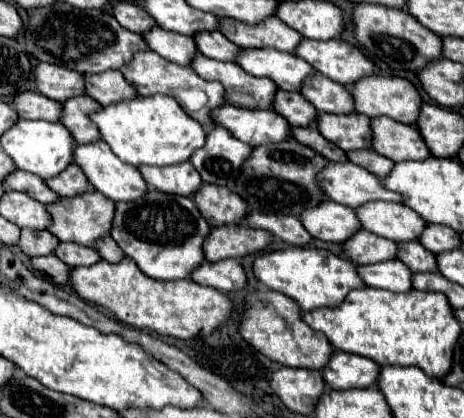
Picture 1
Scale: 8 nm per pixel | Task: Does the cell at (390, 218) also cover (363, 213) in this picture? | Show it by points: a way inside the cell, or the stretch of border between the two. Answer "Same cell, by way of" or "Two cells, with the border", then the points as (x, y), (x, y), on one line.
Same cell, by way of (377, 212)

